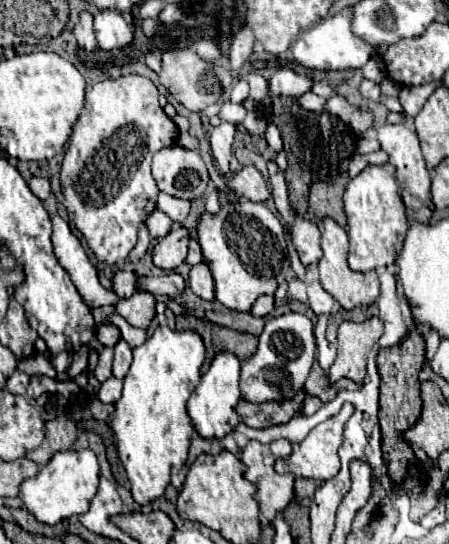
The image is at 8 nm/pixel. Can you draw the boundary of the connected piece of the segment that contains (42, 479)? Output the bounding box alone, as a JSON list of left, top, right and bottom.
[19,451,99,525]

